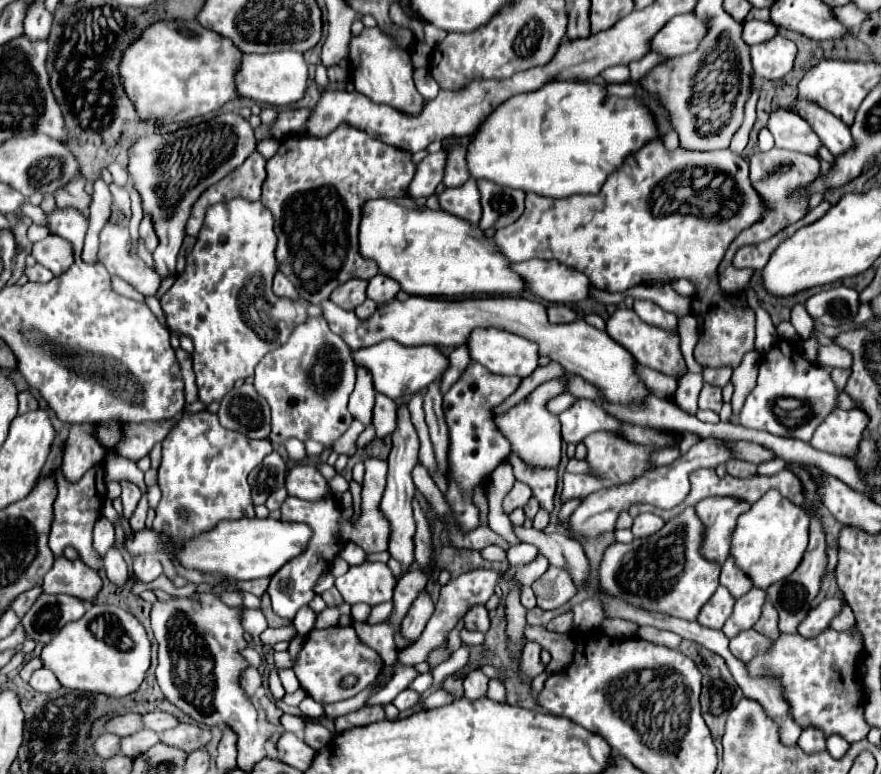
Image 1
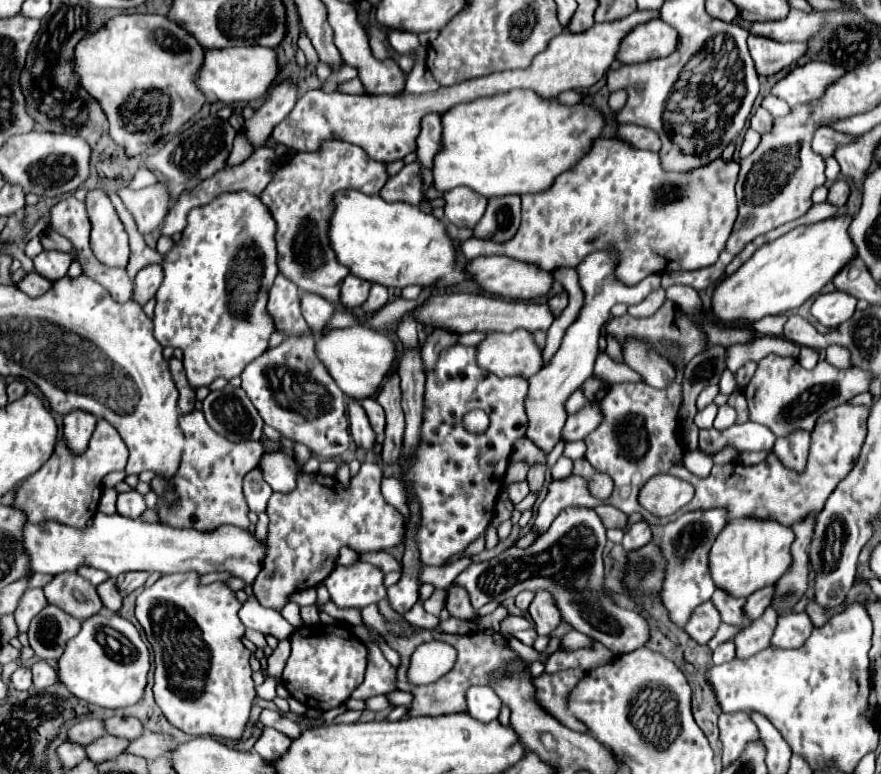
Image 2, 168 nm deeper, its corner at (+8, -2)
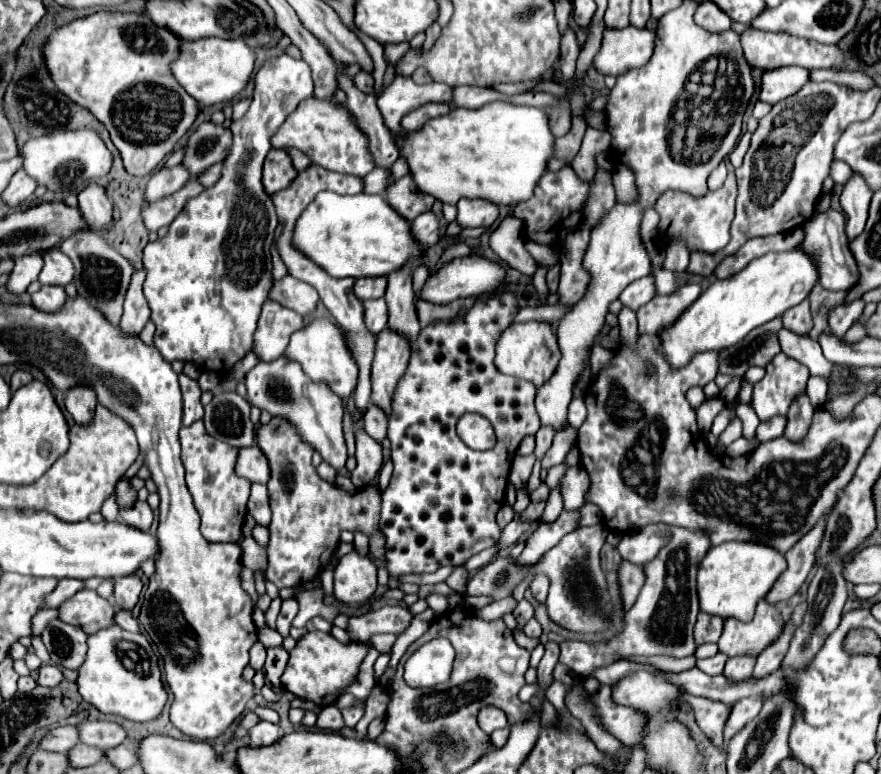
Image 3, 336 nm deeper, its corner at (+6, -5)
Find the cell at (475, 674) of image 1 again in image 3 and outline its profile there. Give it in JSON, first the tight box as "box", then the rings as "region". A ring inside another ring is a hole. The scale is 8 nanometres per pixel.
{"box":[478,706,508,734],"region":[[[488,706],[488,708],[482,708],[482,710],[480,710],[480,714],[478,714],[478,724],[480,724],[480,728],[482,728],[486,734],[492,734],[492,732],[498,730],[498,728],[506,728],[506,726],[508,726],[508,718],[506,718],[504,712],[500,712],[500,708],[496,710],[496,708]]]}

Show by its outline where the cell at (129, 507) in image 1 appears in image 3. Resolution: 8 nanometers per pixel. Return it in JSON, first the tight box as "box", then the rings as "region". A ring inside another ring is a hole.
{"box":[120,502,152,532],"region":[[[136,502],[132,508],[126,508],[120,512],[120,520],[132,528],[138,528],[142,532],[148,532],[150,524],[152,524],[152,510],[148,506],[148,502]]]}

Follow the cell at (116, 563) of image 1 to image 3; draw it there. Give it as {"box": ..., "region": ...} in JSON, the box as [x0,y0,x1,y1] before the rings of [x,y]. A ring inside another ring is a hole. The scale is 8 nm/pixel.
{"box":[116,610,140,632],"region":[[[124,610],[116,612],[116,624],[120,628],[128,630],[128,632],[140,632],[140,626],[138,626],[138,622],[134,620],[134,616],[130,612],[124,612]]]}

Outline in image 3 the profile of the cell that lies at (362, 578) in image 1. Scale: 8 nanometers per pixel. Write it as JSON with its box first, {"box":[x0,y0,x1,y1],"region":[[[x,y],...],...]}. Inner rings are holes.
{"box":[334,550,376,604],"region":[[[356,550],[342,556],[334,566],[334,596],[342,604],[364,602],[376,590],[376,566]]]}

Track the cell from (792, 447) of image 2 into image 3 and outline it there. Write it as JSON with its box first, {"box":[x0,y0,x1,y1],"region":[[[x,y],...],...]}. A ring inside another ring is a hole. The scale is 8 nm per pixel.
{"box":[784,394,814,440],"region":[[[798,394],[788,410],[788,428],[786,428],[784,436],[788,440],[800,440],[800,436],[804,436],[804,432],[808,430],[812,416],[814,416],[814,408],[812,408],[808,396]]]}

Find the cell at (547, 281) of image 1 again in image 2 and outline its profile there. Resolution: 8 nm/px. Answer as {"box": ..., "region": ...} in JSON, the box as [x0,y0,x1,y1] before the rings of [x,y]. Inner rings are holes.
{"box":[468,257,554,301],"region":[[[478,257],[468,261],[468,273],[474,275],[476,283],[486,289],[488,293],[506,297],[506,299],[520,299],[520,301],[530,301],[530,299],[538,299],[550,293],[552,285],[554,285],[554,275],[540,269],[538,265],[530,265],[524,261],[516,261],[510,257]]]}

